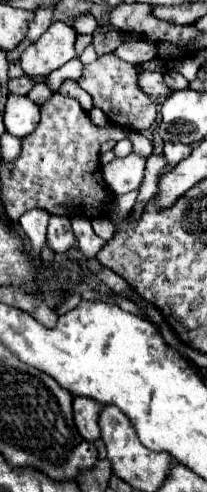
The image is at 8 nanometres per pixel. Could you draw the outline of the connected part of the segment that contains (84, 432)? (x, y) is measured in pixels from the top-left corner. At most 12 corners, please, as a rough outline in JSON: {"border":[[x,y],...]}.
{"border":[[74,398],[74,424],[86,442],[100,438],[104,406]]}

